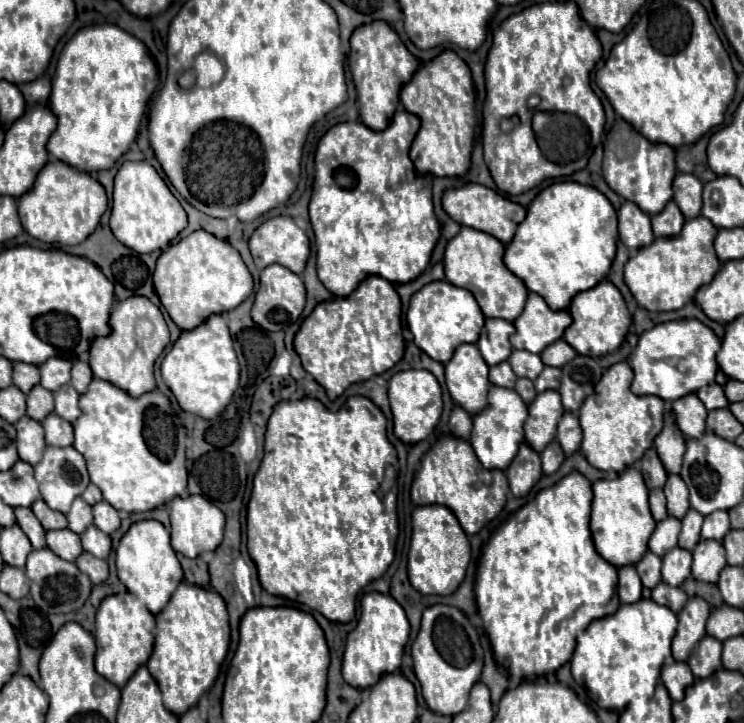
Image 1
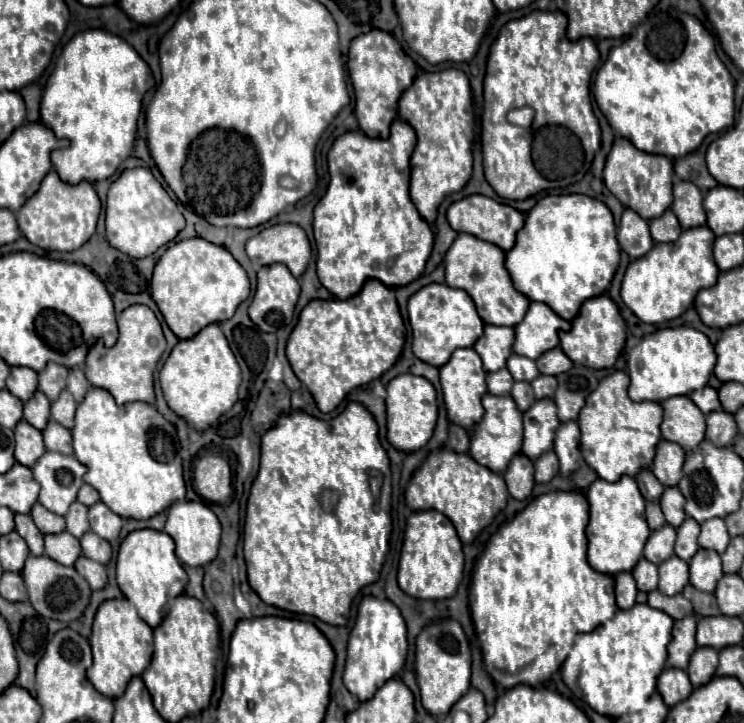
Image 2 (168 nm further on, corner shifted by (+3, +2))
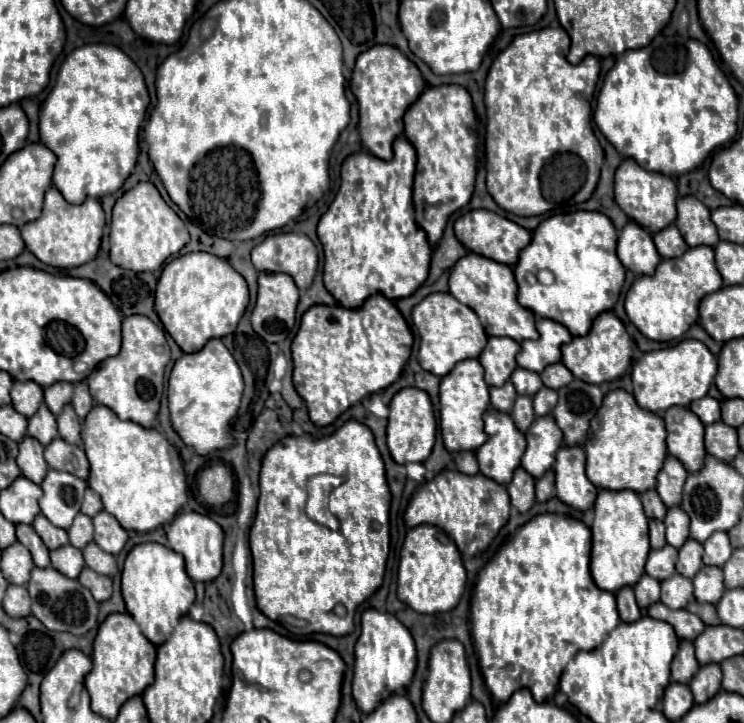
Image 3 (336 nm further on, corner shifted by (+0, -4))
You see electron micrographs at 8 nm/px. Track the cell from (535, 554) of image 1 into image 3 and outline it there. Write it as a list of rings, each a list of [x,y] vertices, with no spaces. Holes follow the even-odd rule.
[[[540,514],[520,526],[516,536],[480,570],[471,600],[474,648],[484,684],[498,702],[506,702],[520,688],[532,690],[536,702],[554,696],[564,666],[578,652],[594,650],[618,624],[620,616],[614,594],[600,590],[590,576],[590,528],[562,514]]]

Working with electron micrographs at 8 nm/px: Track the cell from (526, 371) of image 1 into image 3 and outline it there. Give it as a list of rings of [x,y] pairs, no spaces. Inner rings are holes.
[[[516,368],[512,372],[510,380],[516,386],[518,394],[524,394],[524,396],[530,396],[530,398],[544,386],[536,372],[530,372],[530,370],[524,370],[524,368]]]

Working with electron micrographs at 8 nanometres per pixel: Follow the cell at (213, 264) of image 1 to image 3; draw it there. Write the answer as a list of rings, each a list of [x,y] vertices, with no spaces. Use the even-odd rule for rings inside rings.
[[[192,252],[168,262],[158,278],[156,312],[182,352],[198,352],[208,340],[232,334],[248,306],[246,280],[228,260],[208,252]]]

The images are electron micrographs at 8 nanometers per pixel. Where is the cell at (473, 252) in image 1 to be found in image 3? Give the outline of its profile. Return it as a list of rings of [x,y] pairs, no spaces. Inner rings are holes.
[[[472,252],[460,258],[460,262],[456,262],[450,274],[450,294],[478,314],[488,336],[508,336],[516,342],[522,342],[528,338],[536,338],[536,328],[534,328],[536,318],[532,310],[516,302],[516,292],[518,286],[510,266],[492,262],[488,258],[480,258],[478,254]]]

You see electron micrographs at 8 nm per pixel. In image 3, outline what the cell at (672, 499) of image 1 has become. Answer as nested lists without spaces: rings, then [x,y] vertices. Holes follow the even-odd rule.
[[[674,506],[668,510],[664,524],[666,524],[666,542],[674,548],[680,548],[690,536],[688,514],[684,514],[684,510],[680,510],[680,506]]]

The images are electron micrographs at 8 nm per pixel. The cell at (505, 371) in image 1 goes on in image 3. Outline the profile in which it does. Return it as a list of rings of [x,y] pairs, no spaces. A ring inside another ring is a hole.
[[[508,380],[504,386],[500,388],[490,388],[490,400],[492,400],[492,408],[498,410],[498,412],[506,412],[510,414],[512,412],[512,402],[516,400],[516,388],[512,386],[512,382]]]

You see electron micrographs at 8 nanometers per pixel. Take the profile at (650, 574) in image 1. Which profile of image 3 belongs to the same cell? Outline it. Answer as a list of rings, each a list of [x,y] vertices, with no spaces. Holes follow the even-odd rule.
[[[644,574],[640,578],[640,582],[634,586],[634,594],[636,594],[638,606],[648,608],[660,600],[660,582],[650,578],[648,574]]]

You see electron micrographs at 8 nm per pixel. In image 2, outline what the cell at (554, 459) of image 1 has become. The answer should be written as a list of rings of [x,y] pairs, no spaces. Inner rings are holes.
[[[547,450],[535,460],[535,482],[549,482],[559,472],[559,460],[553,450]]]

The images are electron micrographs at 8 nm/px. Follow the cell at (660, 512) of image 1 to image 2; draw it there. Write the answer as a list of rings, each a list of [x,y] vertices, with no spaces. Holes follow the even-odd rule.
[[[649,500],[647,502],[647,520],[649,520],[651,530],[657,530],[657,528],[661,528],[661,524],[665,524],[665,516],[661,514],[659,500]]]

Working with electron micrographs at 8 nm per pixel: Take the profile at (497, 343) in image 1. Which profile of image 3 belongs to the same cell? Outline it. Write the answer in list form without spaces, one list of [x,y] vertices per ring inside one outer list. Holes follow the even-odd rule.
[[[488,338],[486,348],[480,354],[484,366],[484,380],[488,386],[502,386],[516,368],[516,354],[520,344],[512,338]]]

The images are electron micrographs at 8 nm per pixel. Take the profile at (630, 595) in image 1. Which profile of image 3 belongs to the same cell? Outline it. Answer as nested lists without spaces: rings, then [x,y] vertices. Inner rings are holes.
[[[622,588],[616,592],[616,602],[618,602],[618,614],[622,622],[636,622],[640,618],[640,608],[636,604],[632,588]]]

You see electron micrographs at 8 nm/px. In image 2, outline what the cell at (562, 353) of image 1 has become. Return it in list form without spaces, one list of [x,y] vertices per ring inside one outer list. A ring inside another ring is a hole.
[[[559,346],[551,348],[549,352],[545,352],[537,358],[537,368],[541,374],[557,376],[561,372],[567,372],[571,366],[573,366],[573,362],[569,360],[569,356]]]

